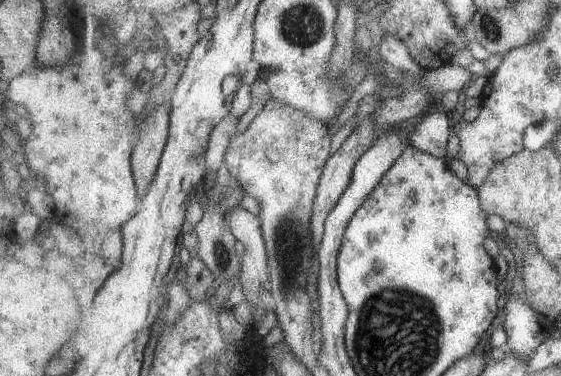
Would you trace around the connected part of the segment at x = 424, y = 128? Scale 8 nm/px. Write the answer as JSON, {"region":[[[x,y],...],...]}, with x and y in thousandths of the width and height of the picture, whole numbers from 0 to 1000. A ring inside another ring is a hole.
{"region":[[[775,295],[759,309],[733,359],[742,362],[742,388],[749,394],[799,399],[799,367],[807,354],[807,332],[797,298]]]}

